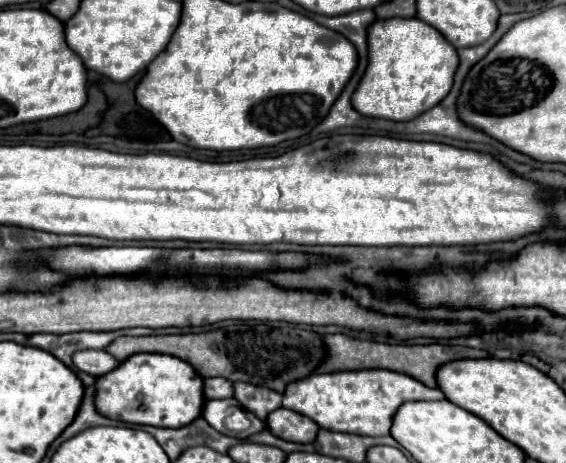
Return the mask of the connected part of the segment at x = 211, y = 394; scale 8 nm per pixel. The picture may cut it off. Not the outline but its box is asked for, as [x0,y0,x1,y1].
[204,377,234,399]

